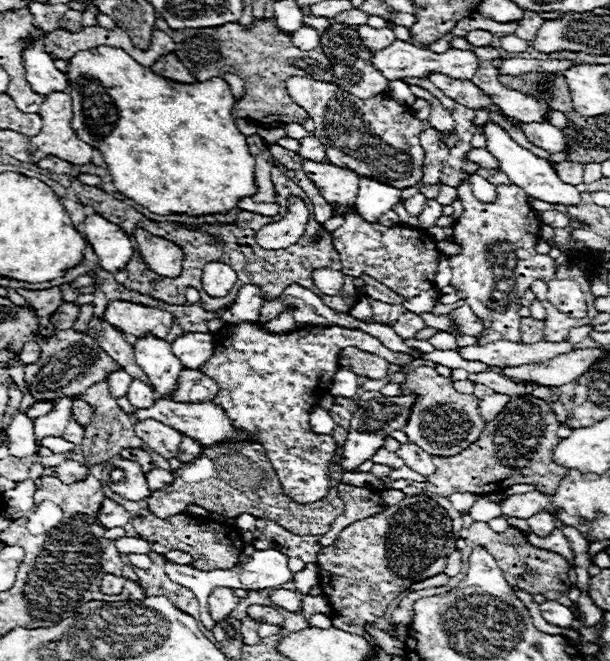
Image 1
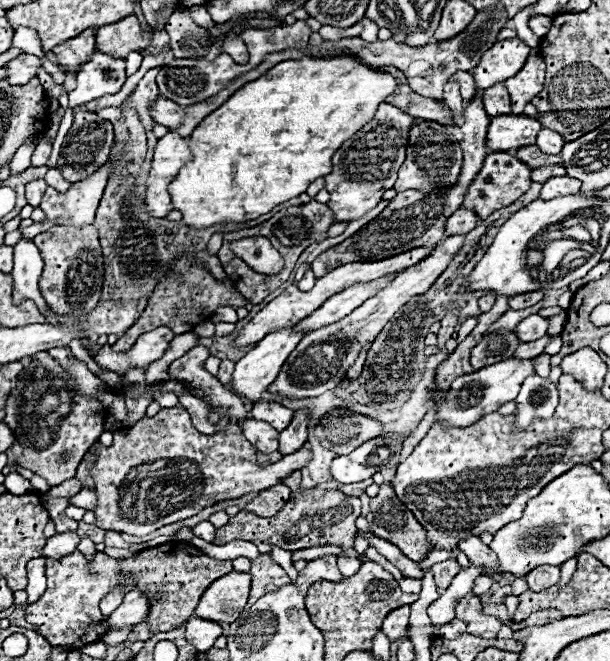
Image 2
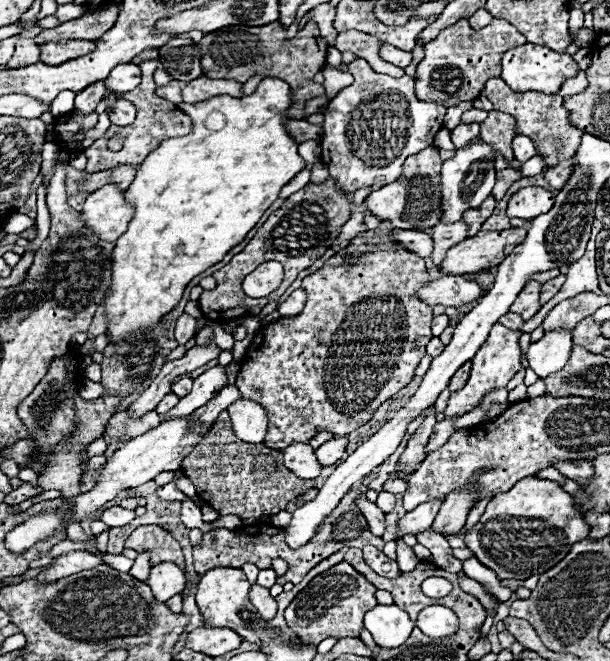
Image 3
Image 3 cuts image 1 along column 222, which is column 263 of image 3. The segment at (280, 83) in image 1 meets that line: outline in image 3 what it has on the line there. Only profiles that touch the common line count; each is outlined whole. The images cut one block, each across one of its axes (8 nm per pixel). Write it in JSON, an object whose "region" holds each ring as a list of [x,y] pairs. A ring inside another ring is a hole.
{"region":[[[278,22],[264,24],[264,28],[222,28],[204,34],[200,40],[200,52],[204,76],[228,76],[230,80],[240,80],[244,84],[250,76],[262,74],[288,82],[294,92],[294,104],[288,110],[288,118],[300,120],[304,116],[304,104],[310,98],[324,96],[322,84],[312,80],[314,74],[318,74],[326,64],[326,42],[320,38],[318,26],[314,22],[308,22],[292,40],[284,38],[284,28],[280,28]]]}

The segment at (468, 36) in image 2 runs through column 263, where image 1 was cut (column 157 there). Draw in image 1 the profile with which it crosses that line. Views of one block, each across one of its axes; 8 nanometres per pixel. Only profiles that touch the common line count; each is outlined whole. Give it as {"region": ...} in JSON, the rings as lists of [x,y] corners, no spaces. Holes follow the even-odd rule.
{"region":[[[172,52],[172,54],[166,54],[162,56],[154,66],[152,70],[158,74],[158,76],[164,76],[168,80],[174,80],[174,82],[180,82],[180,84],[194,84],[196,78],[184,68],[184,64],[180,64],[178,56]]]}

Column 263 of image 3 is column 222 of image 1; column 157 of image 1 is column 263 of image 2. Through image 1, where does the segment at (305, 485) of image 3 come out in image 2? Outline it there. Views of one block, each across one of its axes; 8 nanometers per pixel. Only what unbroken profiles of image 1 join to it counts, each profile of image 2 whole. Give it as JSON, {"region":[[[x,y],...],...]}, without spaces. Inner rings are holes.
{"region":[[[276,484],[264,492],[260,492],[248,506],[246,510],[256,512],[258,516],[274,516],[284,508],[284,504],[290,500],[290,488],[284,484]]]}

